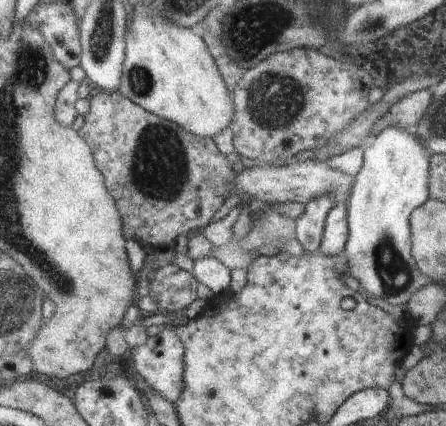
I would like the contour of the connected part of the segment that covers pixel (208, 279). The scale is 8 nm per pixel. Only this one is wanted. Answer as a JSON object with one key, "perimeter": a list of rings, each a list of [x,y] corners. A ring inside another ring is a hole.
{"perimeter":[[[213,256],[194,261],[192,274],[198,282],[208,286],[214,295],[230,290],[230,270]]]}

